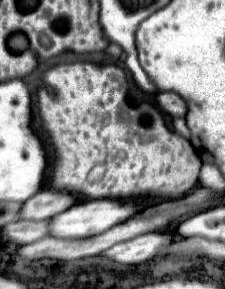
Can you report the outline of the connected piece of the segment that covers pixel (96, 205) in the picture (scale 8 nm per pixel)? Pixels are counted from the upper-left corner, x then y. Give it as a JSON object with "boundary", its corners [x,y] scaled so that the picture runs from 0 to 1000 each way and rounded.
{"boundary":[[[382,692],[347,699],[311,727],[258,740],[222,768],[222,810],[240,824],[391,824],[444,803],[489,796],[516,775],[542,775],[604,740],[604,727],[640,727],[640,713],[676,713],[676,699],[516,699],[516,692]]]}

